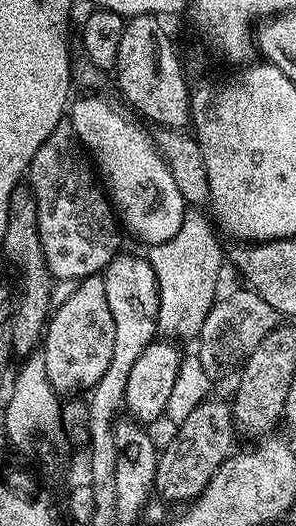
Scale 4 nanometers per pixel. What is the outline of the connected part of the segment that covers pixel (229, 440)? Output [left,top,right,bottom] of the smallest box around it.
[153,396,234,504]

